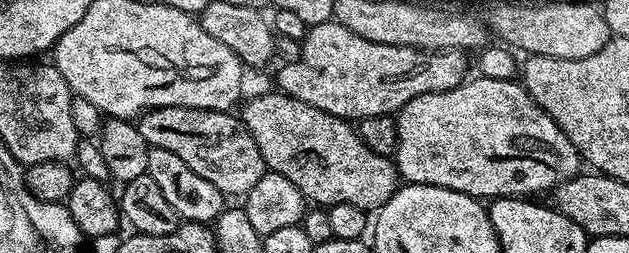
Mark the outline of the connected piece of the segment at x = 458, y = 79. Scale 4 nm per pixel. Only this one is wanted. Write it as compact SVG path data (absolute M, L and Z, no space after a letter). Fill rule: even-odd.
M336 21L308 28L300 44L301 58L280 68L278 88L346 121L360 121L388 111L396 113L403 100L455 89L466 82L471 71L470 60L465 60L468 58L462 50L426 53L414 47L372 43Z

